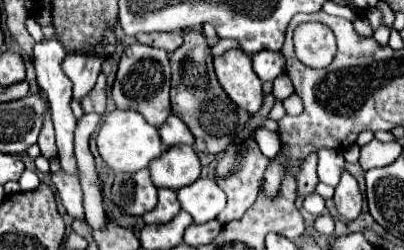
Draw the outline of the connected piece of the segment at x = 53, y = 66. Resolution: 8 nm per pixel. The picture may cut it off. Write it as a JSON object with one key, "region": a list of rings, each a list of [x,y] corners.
{"region":[[[43,40],[37,42],[33,48],[33,60],[35,60],[35,72],[37,72],[37,84],[47,94],[49,106],[51,106],[51,118],[57,132],[57,148],[59,148],[59,162],[65,172],[77,172],[77,162],[73,154],[73,132],[75,132],[75,116],[71,112],[71,82],[61,70],[61,62],[65,58],[65,48],[57,40]]]}

